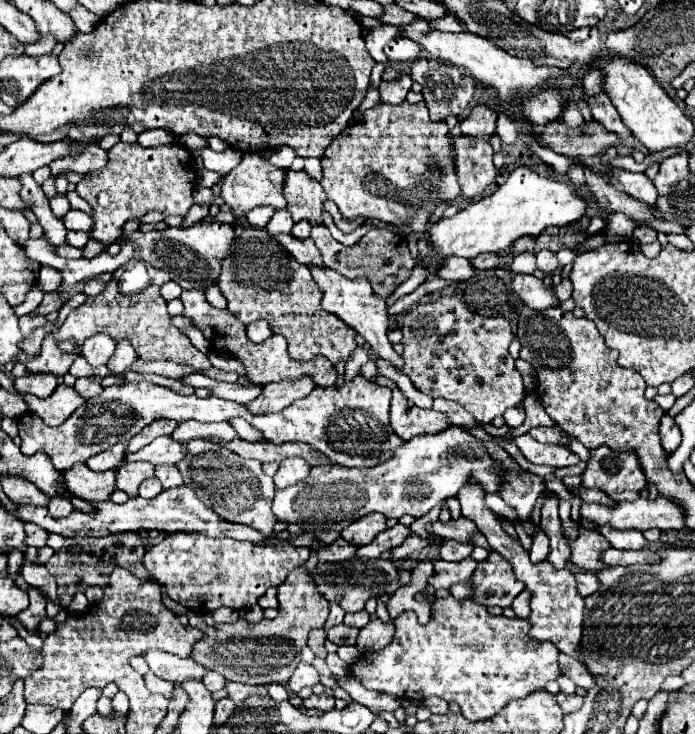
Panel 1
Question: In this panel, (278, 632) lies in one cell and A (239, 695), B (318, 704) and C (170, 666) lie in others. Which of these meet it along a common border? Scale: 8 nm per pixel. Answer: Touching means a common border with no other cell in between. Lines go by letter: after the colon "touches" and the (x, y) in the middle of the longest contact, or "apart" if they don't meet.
A: touches (248, 683)
B: apart
C: touches (201, 663)

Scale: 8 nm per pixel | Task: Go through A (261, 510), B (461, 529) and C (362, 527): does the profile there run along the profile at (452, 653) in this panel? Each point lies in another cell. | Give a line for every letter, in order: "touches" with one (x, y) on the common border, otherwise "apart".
A: apart
B: apart
C: apart

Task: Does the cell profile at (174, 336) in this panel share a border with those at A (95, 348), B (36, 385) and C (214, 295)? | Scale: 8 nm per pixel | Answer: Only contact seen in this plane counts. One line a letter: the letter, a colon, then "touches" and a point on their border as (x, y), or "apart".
A: touches (95, 334)
B: touches (45, 372)
C: apart

